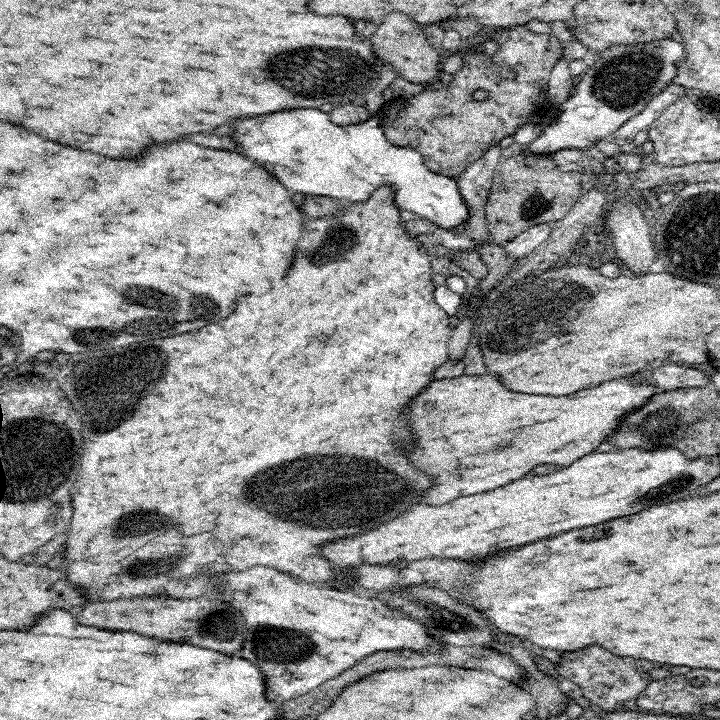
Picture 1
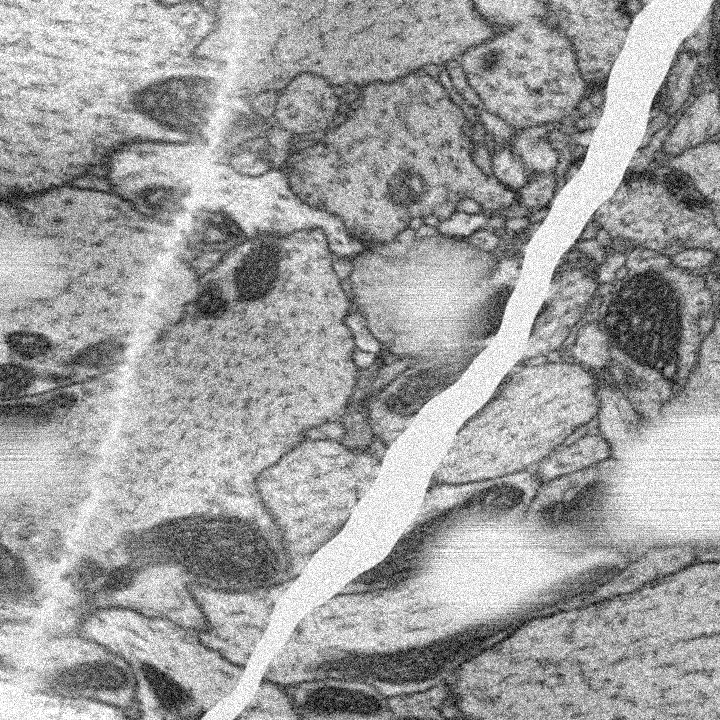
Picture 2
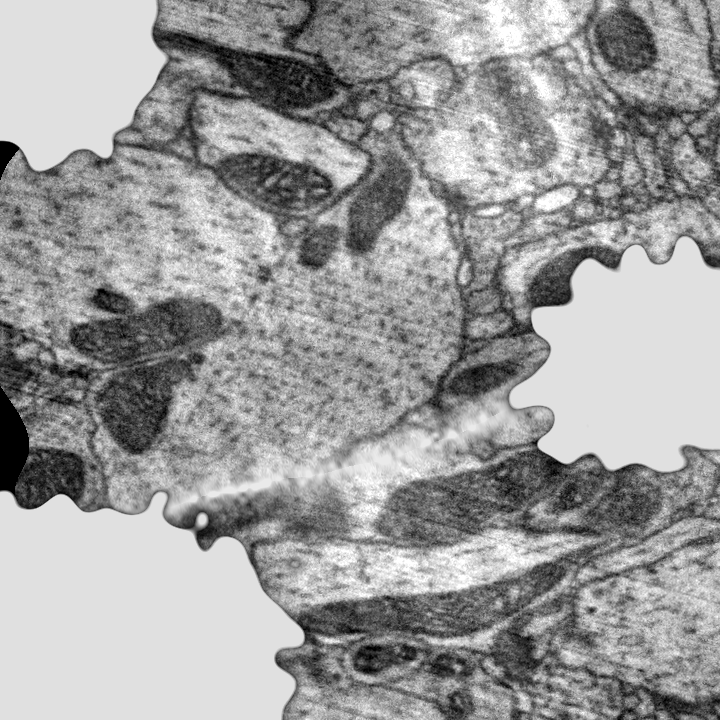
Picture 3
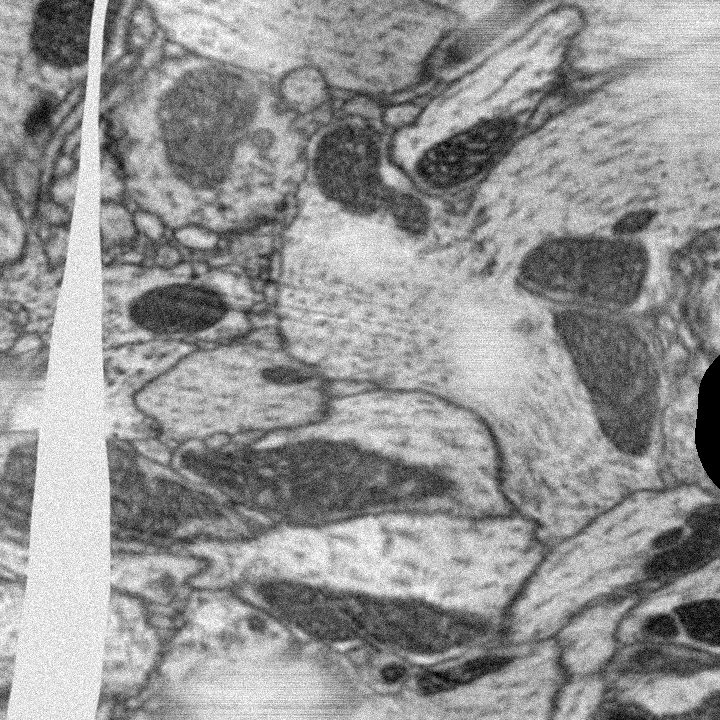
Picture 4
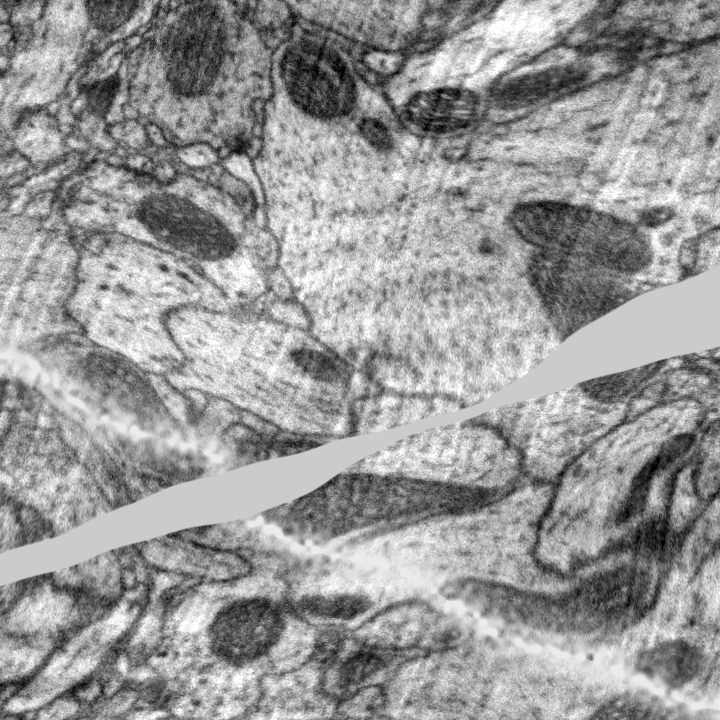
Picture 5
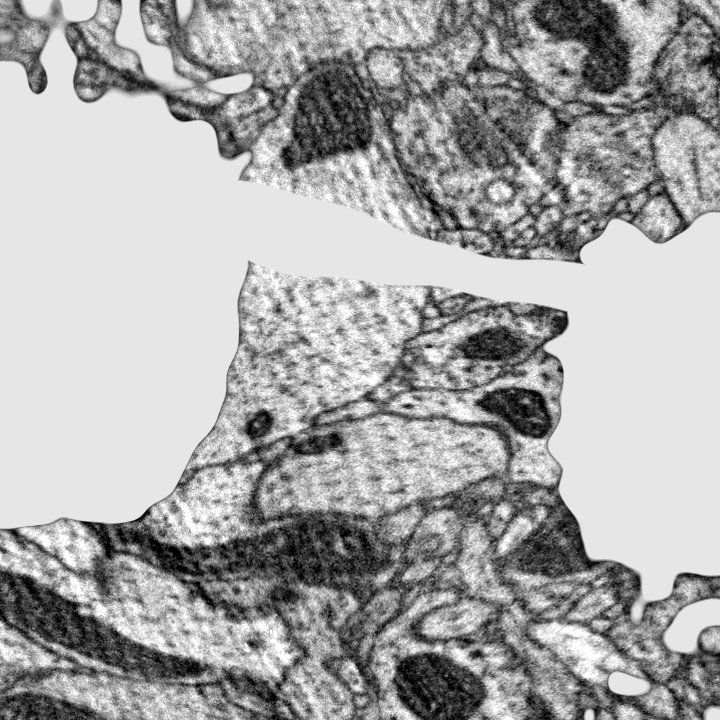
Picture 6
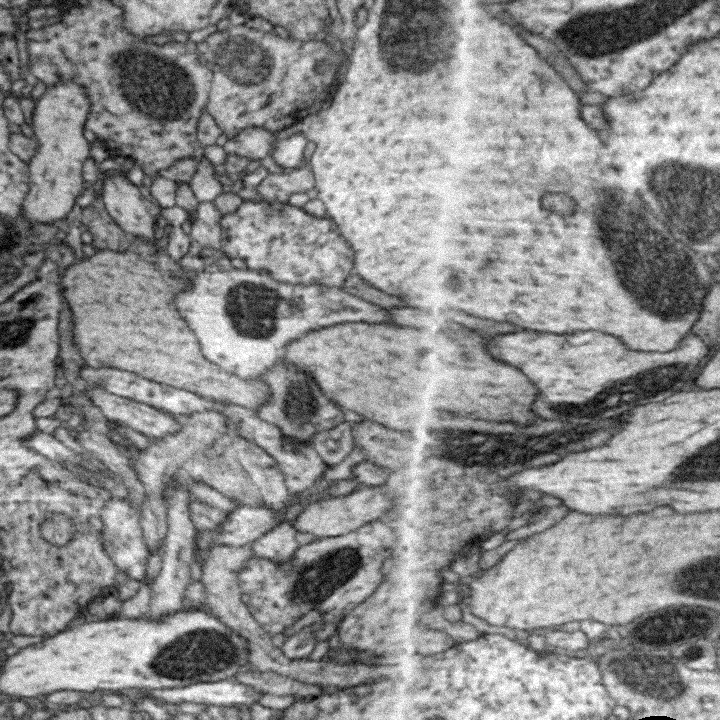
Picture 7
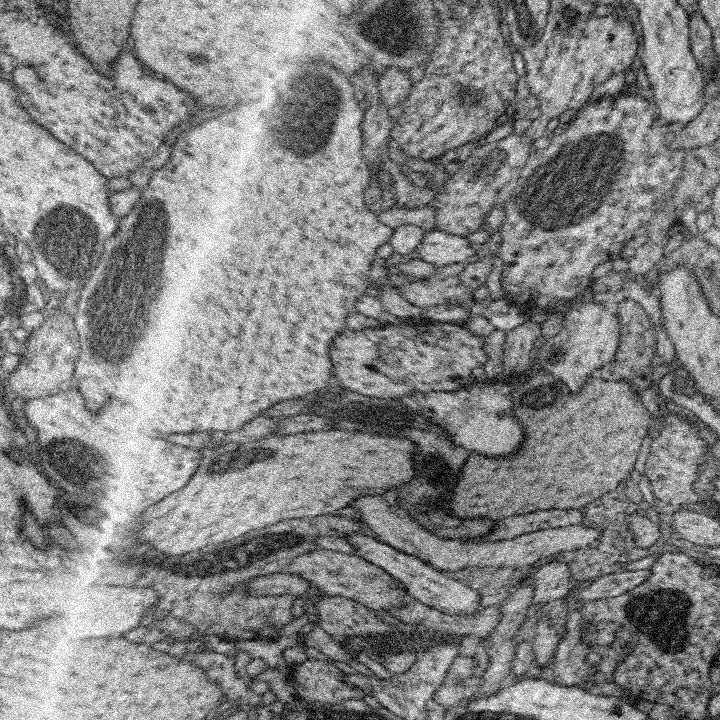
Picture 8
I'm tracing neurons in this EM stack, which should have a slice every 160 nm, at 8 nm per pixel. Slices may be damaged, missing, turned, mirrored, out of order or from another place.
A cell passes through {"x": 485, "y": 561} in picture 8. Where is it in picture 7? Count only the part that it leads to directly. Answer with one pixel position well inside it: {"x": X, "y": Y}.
{"x": 146, "y": 419}

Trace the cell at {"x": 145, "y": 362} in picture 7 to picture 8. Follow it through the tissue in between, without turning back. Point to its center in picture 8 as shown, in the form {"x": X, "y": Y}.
{"x": 573, "y": 451}

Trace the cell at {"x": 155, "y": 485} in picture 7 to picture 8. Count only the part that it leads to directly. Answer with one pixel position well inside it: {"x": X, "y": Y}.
{"x": 570, "y": 671}

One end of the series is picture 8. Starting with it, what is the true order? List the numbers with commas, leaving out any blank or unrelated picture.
8, 7, 6, 5, 4, 3, 2, 1

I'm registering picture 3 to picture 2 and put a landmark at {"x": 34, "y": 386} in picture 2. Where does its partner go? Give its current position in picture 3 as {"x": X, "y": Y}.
{"x": 149, "y": 355}

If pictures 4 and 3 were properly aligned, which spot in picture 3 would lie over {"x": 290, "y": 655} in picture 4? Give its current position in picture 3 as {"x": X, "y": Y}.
{"x": 480, "y": 654}

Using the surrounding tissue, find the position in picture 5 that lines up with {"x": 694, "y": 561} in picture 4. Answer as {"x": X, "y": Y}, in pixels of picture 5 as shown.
{"x": 649, "y": 555}

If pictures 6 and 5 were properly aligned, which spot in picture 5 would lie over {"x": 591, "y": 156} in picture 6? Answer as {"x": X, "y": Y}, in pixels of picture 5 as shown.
{"x": 116, "y": 88}

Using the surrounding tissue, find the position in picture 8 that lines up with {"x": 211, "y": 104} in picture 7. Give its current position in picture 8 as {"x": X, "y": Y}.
{"x": 509, "y": 211}

